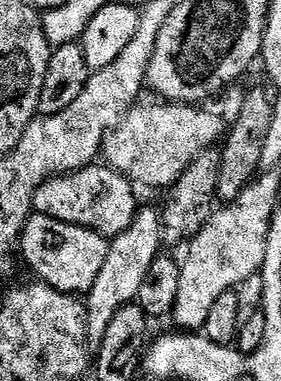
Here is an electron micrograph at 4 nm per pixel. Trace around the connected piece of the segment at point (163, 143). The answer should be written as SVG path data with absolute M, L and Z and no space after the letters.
M137 103L129 109L106 135L102 161L137 186L164 191L179 179L199 153L213 148L225 136L226 121L224 125L218 114L207 113L204 107L196 105L156 104L160 105Z

